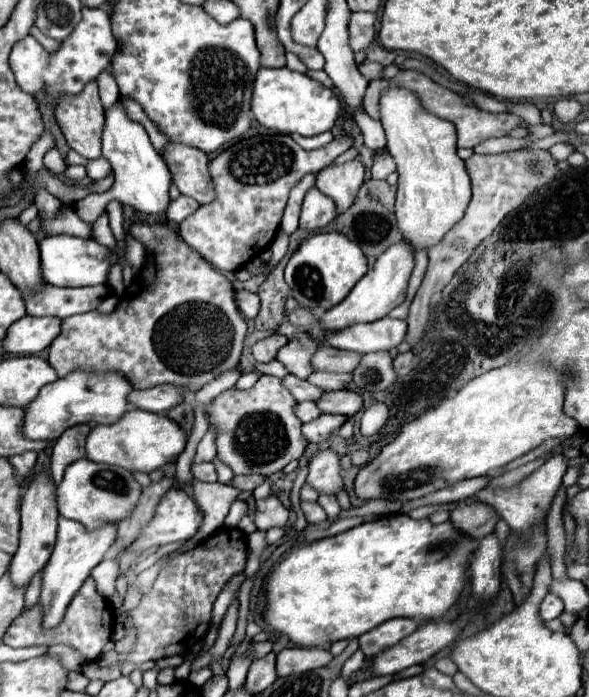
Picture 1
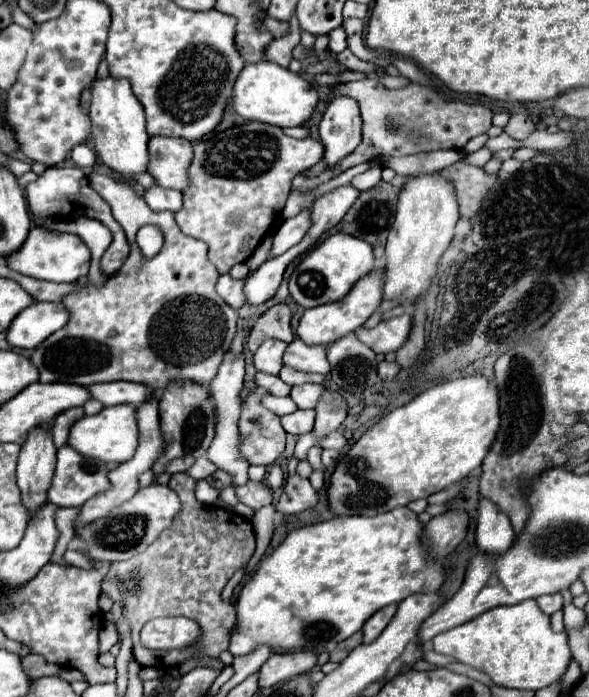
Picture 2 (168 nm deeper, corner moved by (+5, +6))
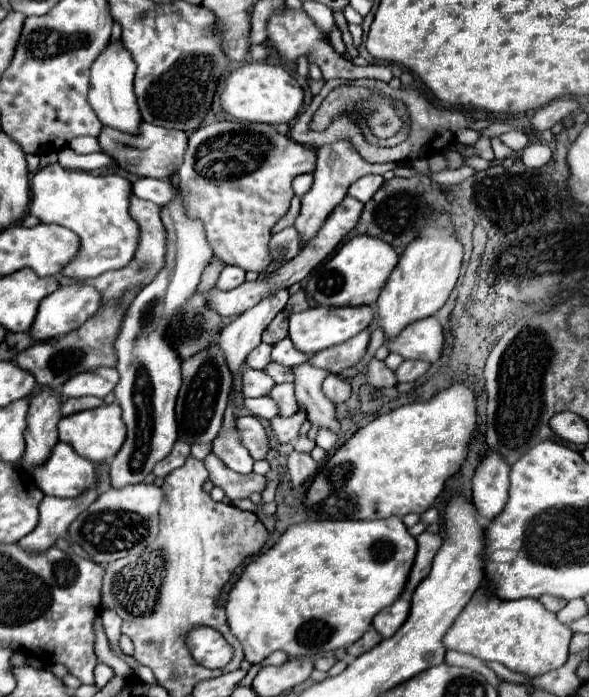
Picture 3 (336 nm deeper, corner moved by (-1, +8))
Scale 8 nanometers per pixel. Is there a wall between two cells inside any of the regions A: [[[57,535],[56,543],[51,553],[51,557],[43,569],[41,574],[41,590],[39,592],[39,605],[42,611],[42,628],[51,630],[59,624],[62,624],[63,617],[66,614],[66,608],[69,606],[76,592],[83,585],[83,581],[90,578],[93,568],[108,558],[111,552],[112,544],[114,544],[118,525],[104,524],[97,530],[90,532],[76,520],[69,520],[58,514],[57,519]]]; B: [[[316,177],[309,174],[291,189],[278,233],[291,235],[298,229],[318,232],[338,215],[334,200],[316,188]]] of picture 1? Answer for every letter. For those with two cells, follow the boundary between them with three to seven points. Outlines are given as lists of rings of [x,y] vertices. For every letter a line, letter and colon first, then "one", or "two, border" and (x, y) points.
A: one
B: two, border (315, 185), (303, 196), (298, 228)

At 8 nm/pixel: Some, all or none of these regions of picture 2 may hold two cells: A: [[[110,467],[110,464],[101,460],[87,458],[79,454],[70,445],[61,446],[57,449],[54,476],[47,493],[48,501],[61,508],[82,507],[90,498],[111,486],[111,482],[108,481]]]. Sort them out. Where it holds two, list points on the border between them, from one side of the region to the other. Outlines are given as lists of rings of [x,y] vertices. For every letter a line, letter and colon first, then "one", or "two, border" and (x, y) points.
A: one

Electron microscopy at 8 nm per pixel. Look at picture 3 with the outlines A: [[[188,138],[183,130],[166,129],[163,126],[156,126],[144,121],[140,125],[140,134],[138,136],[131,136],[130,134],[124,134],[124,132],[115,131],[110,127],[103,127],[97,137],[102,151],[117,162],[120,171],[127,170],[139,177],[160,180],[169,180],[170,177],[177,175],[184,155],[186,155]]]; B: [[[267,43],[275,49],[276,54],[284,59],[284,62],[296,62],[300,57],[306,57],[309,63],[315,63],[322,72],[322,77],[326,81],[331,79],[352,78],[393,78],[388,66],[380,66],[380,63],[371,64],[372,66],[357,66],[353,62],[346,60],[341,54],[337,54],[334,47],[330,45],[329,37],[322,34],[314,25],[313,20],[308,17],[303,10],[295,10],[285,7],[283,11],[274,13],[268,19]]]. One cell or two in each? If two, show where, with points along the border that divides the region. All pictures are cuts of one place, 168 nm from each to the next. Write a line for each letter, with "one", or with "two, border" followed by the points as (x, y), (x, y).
A: one
B: one

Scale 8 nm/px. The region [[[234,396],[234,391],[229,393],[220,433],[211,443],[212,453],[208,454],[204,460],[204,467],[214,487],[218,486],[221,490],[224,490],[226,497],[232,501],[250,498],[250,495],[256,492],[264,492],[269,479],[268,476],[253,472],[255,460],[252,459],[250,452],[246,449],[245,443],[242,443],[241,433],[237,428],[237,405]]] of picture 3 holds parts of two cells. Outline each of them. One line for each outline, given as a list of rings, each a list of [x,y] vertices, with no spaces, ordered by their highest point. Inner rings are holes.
[[[234,391],[229,393],[221,430],[211,443],[211,450],[231,471],[245,475],[253,471],[255,460],[246,449],[245,443],[242,443],[241,433],[237,428],[237,405],[234,396]]]
[[[210,453],[204,460],[204,467],[208,472],[210,481],[224,490],[230,500],[250,498],[251,494],[264,492],[268,476],[250,472],[250,474],[237,474],[223,464],[214,453]]]

